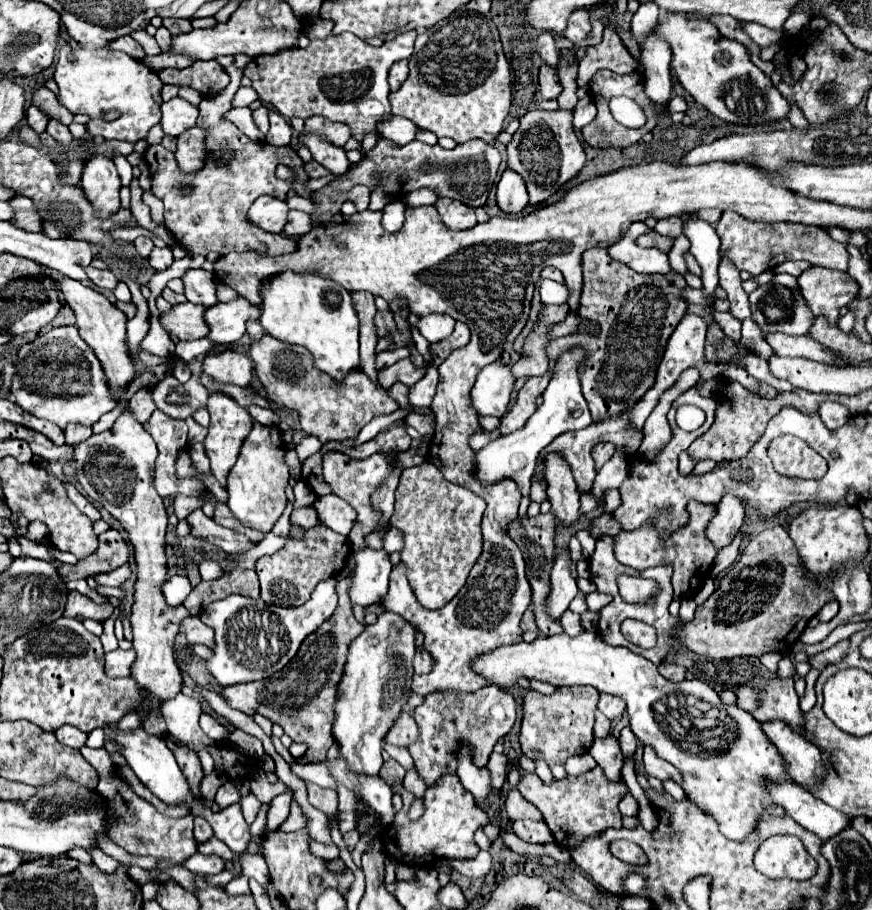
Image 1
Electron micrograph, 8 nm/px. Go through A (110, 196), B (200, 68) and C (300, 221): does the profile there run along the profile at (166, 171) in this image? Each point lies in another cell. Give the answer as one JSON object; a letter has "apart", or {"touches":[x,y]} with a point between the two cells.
{"A":"apart","B":{"touches":[226,85]},"C":{"touches":[288,236]}}

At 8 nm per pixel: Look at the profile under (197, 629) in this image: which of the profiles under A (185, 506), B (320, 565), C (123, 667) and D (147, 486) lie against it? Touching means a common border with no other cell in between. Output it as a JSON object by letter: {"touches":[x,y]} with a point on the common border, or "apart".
{"A":"apart","B":"apart","C":"apart","D":{"touches":[181,622]}}

